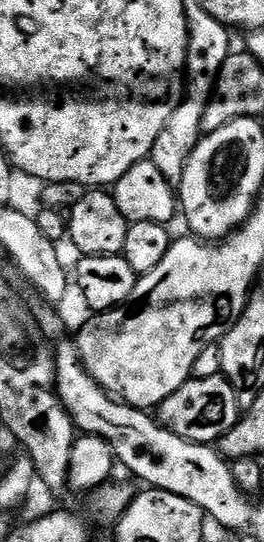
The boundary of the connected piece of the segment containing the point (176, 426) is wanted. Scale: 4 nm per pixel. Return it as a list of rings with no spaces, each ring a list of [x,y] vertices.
[[[222,374],[204,379],[190,378],[177,393],[173,393],[157,408],[157,418],[164,427],[169,428],[177,437],[185,437],[194,443],[206,443],[208,445],[218,444],[223,434],[239,419],[241,406],[240,396],[231,388],[228,379]]]

